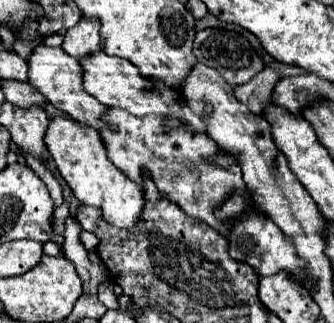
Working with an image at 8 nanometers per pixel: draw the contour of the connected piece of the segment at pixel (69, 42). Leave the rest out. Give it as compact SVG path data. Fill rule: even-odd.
M82 17L78 21L78 27L72 27L66 31L62 49L76 59L82 59L84 55L88 55L92 51L98 51L100 49L100 23L98 23L98 19Z

